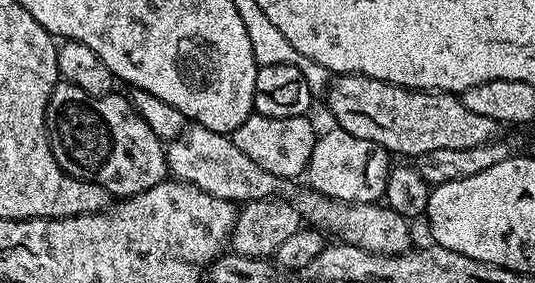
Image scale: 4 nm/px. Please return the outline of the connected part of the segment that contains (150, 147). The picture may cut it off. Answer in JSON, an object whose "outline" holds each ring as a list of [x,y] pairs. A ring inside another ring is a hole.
{"outline":[[[61,80],[56,83],[54,92],[46,104],[46,128],[54,160],[58,160],[60,167],[70,176],[106,188],[109,195],[117,199],[133,198],[138,192],[146,192],[146,188],[154,188],[169,177],[165,143],[161,142],[158,136],[154,136],[154,132],[150,132],[146,120],[138,116],[131,101],[125,95],[123,98],[119,92],[96,98],[92,94],[82,92],[82,88]]]}

